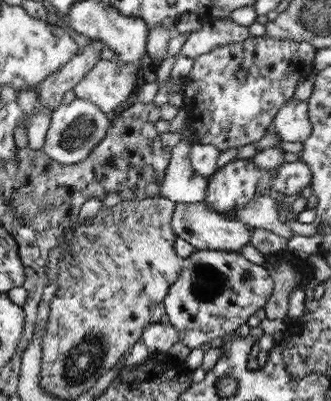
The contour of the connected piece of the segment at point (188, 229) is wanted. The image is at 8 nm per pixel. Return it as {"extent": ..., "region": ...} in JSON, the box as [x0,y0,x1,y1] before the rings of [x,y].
{"extent":[172,203,251,252],"region":[[[177,203],[174,210],[172,228],[177,238],[186,240],[195,250],[224,250],[226,252],[239,252],[250,241],[251,230],[243,223],[232,221],[229,213],[217,213],[210,210],[206,203],[186,205]]]}

